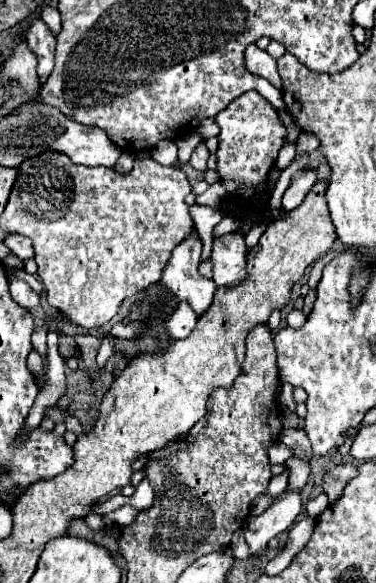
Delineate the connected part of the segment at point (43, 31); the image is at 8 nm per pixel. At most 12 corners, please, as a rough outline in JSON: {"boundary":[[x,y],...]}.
{"boundary":[[34,18],[26,42],[42,82],[54,68],[54,34]]}

